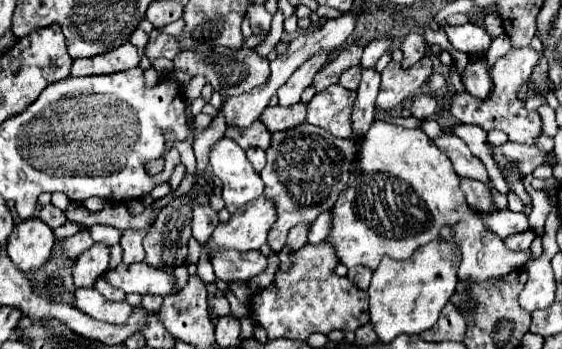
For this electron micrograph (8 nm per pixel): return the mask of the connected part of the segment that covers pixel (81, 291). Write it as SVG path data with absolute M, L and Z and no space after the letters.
M78 287L74 291L74 305L92 319L110 323L124 323L132 311L132 307L126 301L108 301L104 295L96 291L96 287Z

